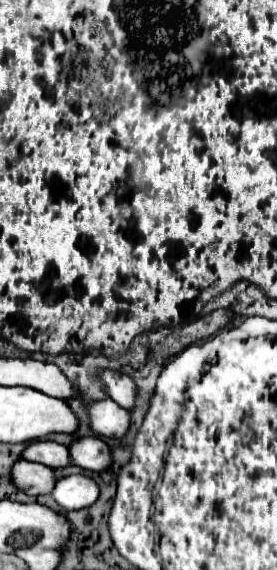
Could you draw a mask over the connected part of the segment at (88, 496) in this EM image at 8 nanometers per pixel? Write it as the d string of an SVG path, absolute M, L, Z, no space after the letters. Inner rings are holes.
M65 476L55 482L51 494L61 510L81 510L97 500L99 488L87 476Z

